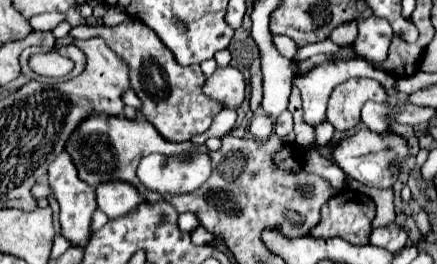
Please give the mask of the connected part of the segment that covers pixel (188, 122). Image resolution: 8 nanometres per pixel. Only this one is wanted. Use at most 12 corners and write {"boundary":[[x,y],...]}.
{"boundary":[[136,17],[72,27],[128,63],[138,115],[172,141],[210,129],[224,107],[200,67],[180,67]]}

